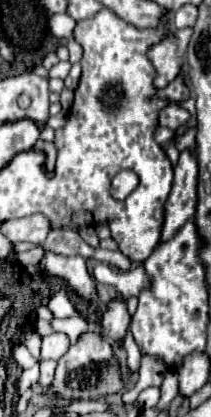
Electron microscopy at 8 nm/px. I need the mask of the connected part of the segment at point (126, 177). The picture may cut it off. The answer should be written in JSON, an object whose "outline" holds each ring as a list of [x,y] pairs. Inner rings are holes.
{"outline":[[[123,170],[113,178],[111,184],[111,196],[117,200],[127,198],[127,194],[131,194],[131,190],[135,190],[135,186],[139,184],[139,178],[135,178],[135,172],[131,170]],[[123,190],[123,192],[121,192]]]}

